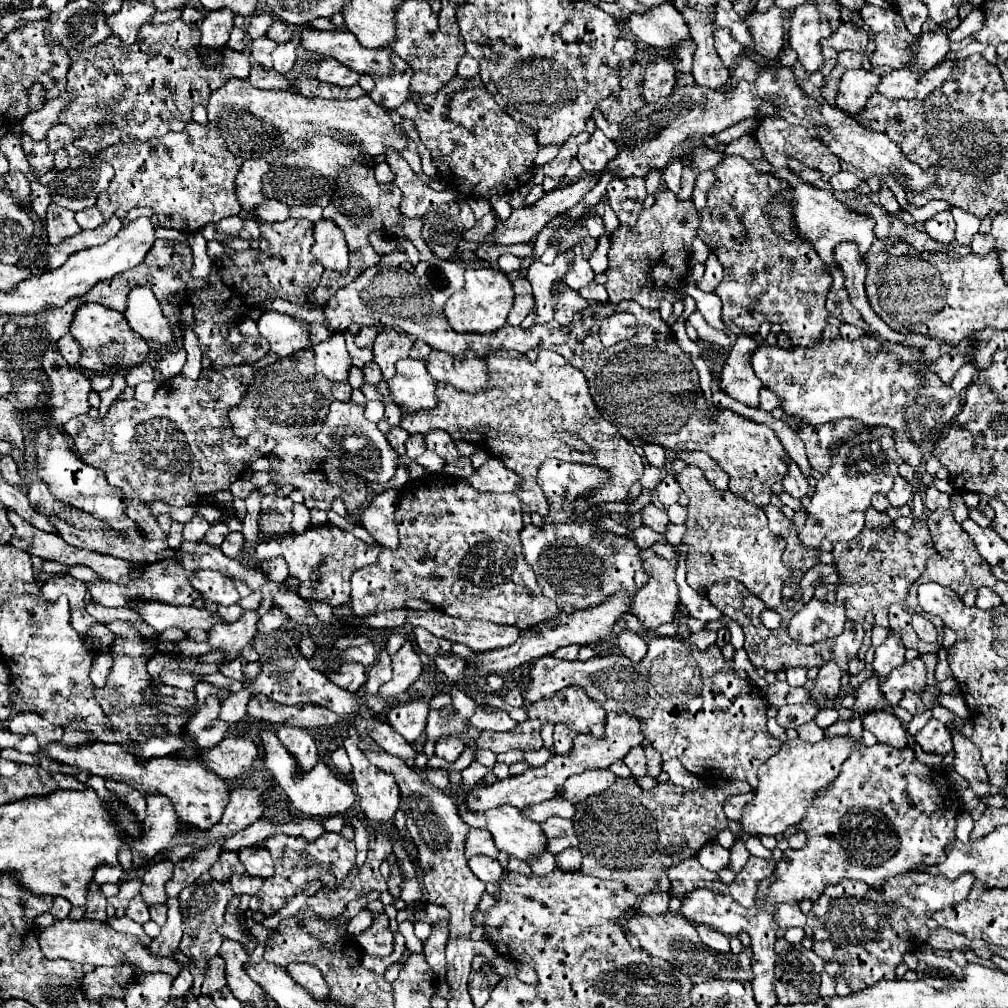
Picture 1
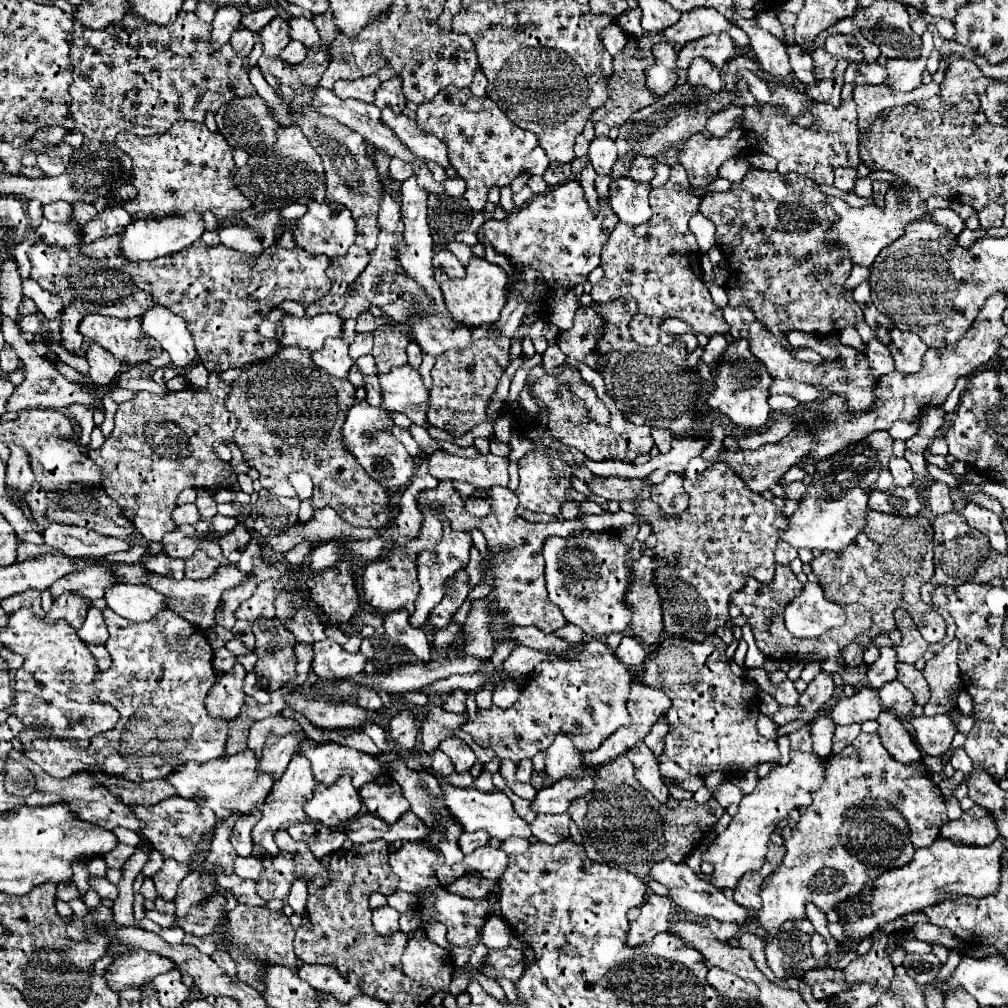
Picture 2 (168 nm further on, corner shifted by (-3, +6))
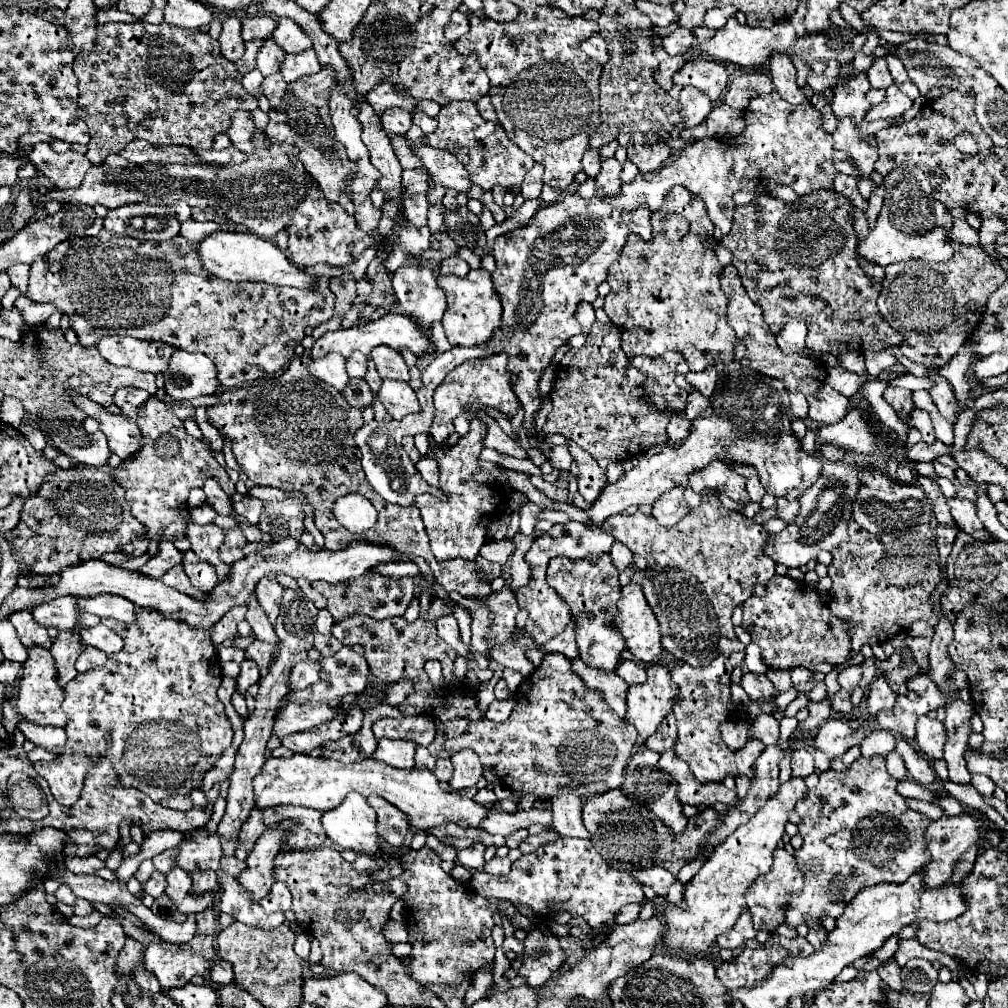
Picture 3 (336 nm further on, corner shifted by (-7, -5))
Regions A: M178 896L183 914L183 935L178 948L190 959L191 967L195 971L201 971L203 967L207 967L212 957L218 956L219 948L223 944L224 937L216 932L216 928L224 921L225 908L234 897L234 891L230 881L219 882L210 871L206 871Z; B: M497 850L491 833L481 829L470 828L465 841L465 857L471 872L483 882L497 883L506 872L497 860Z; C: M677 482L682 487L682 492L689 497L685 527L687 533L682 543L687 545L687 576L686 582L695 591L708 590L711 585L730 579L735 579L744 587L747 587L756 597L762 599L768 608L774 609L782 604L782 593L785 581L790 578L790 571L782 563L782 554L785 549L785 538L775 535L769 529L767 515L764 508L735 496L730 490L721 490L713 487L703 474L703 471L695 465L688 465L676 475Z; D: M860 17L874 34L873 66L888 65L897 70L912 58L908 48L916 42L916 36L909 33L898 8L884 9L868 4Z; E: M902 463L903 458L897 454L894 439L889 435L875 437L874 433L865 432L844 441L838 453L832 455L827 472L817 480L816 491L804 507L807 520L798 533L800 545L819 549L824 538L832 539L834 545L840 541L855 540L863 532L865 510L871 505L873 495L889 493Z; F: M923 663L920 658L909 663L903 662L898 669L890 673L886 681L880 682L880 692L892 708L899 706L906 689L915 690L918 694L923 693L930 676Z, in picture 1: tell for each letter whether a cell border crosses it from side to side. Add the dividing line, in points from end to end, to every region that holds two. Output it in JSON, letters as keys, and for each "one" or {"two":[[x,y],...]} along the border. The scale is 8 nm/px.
{"A":"one","B":{"two":[[468,858],[474,854],[487,854],[495,858]]},"C":"one","D":"one","E":"one","F":"one"}

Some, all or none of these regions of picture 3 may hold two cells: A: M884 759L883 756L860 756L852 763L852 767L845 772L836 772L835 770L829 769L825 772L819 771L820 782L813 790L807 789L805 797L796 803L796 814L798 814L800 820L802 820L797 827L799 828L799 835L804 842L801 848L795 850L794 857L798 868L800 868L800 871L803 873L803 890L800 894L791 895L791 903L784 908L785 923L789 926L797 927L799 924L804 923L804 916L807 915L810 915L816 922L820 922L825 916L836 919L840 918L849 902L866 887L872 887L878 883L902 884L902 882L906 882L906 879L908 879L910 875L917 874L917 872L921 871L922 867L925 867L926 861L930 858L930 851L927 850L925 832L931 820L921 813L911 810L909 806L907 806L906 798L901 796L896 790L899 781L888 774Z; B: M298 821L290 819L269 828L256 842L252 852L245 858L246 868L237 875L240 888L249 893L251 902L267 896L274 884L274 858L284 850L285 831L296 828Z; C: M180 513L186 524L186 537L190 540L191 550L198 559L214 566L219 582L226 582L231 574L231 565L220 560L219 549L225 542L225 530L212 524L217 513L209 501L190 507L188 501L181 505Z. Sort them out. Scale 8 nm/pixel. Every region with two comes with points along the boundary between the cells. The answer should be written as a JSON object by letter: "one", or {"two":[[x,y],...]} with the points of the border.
{"A":"one","B":"one","C":{"two":[[191,507],[190,517],[194,521],[200,524],[211,523]]}}

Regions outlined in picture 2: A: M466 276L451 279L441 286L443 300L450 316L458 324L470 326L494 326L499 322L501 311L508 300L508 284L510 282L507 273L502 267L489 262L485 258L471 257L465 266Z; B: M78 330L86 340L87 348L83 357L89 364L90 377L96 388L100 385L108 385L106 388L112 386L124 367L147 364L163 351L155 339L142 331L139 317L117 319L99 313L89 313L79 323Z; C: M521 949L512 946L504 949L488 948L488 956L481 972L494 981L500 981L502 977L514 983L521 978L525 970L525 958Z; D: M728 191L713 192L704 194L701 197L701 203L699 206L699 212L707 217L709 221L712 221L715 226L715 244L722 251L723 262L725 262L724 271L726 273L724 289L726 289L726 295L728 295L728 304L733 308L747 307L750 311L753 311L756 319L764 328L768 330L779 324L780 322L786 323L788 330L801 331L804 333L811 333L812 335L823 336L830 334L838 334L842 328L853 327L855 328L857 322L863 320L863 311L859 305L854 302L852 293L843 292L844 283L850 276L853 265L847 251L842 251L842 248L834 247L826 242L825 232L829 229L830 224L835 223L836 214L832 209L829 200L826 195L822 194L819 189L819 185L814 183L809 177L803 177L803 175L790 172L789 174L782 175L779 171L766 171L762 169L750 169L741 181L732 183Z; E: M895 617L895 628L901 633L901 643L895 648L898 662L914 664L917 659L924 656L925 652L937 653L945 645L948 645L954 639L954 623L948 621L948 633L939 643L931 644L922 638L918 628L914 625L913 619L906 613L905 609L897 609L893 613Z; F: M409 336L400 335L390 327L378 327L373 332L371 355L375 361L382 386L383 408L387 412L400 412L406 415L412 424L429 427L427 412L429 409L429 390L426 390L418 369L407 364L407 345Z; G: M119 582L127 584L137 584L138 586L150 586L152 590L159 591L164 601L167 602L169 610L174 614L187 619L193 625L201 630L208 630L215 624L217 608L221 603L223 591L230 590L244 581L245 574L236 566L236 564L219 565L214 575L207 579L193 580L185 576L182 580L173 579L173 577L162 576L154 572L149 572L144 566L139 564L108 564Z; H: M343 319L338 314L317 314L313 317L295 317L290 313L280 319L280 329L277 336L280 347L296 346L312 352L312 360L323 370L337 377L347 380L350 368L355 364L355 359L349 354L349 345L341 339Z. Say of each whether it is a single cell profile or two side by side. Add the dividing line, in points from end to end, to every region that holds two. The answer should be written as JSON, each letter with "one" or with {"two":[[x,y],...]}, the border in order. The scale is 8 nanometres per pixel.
{"A":"one","B":{"two":[[86,341],[93,340],[97,342],[124,366]]},"C":"one","D":"one","E":"one","F":{"two":[[406,364],[401,364],[379,374]]},"G":"one","H":{"two":[[340,337],[328,337],[318,350],[312,352]]}}

